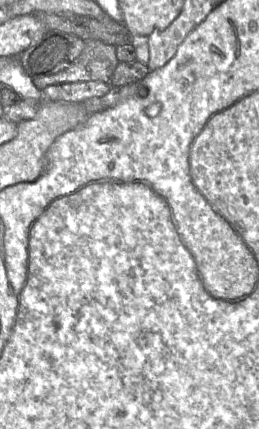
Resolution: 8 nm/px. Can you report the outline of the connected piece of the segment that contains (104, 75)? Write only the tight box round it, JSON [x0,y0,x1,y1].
[33,40,119,91]

